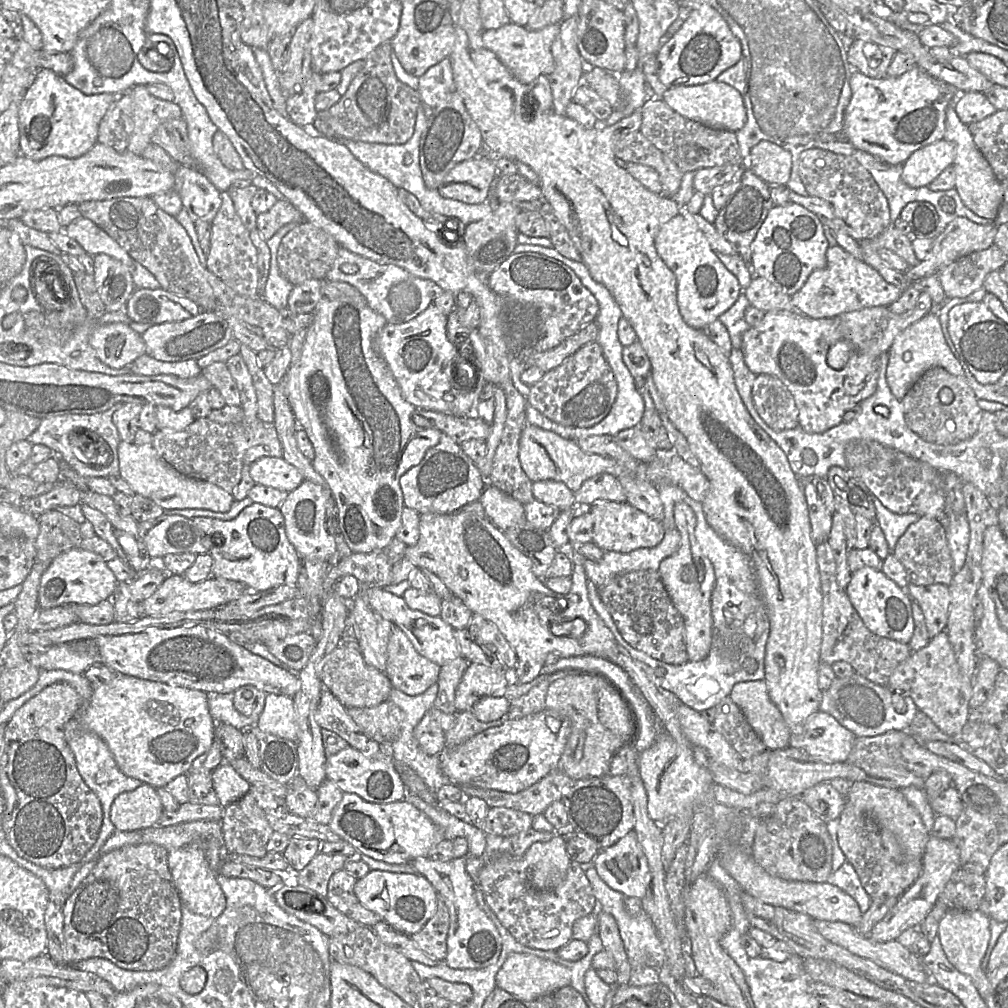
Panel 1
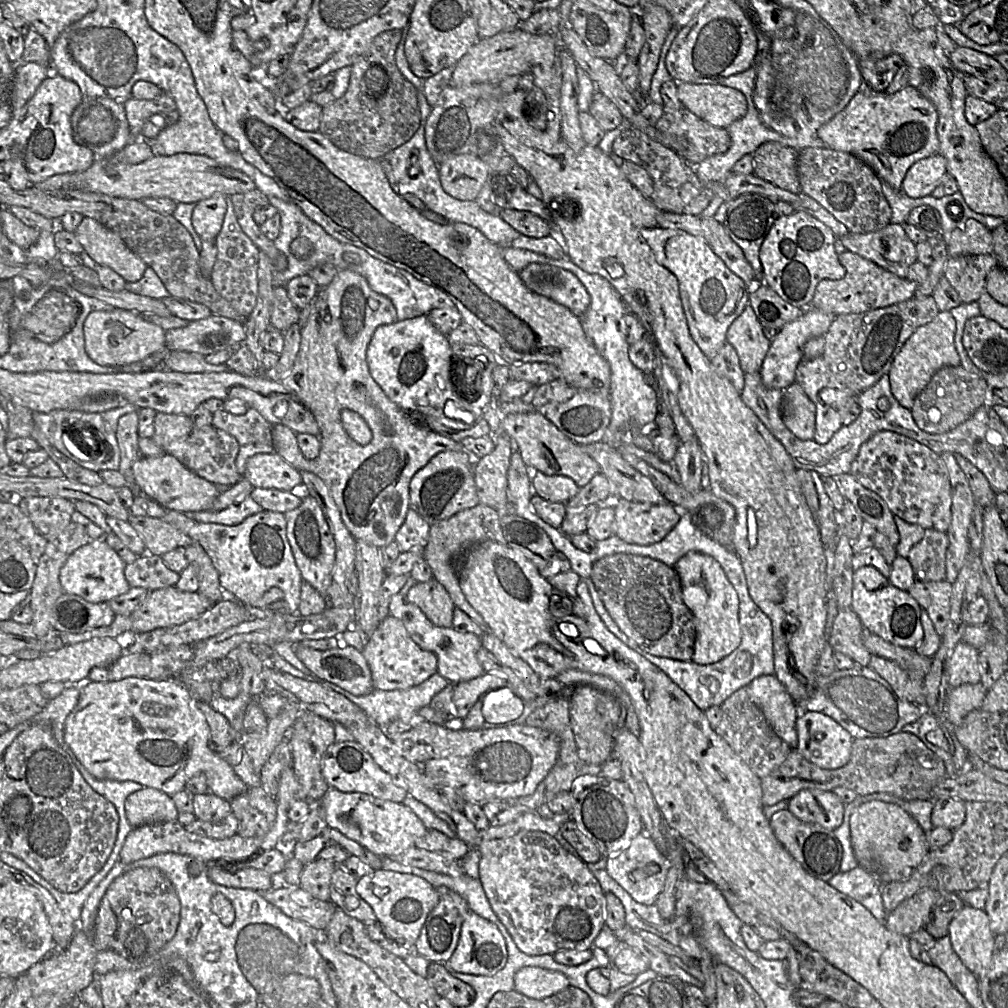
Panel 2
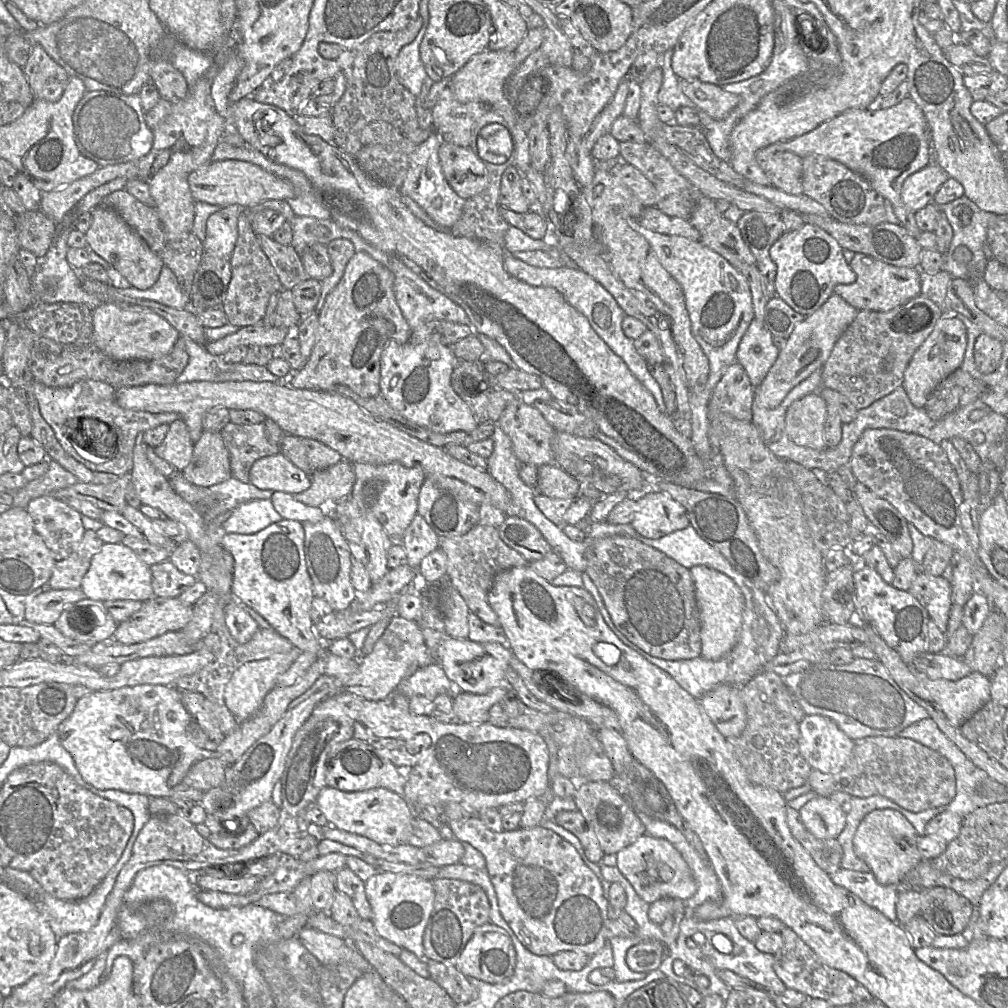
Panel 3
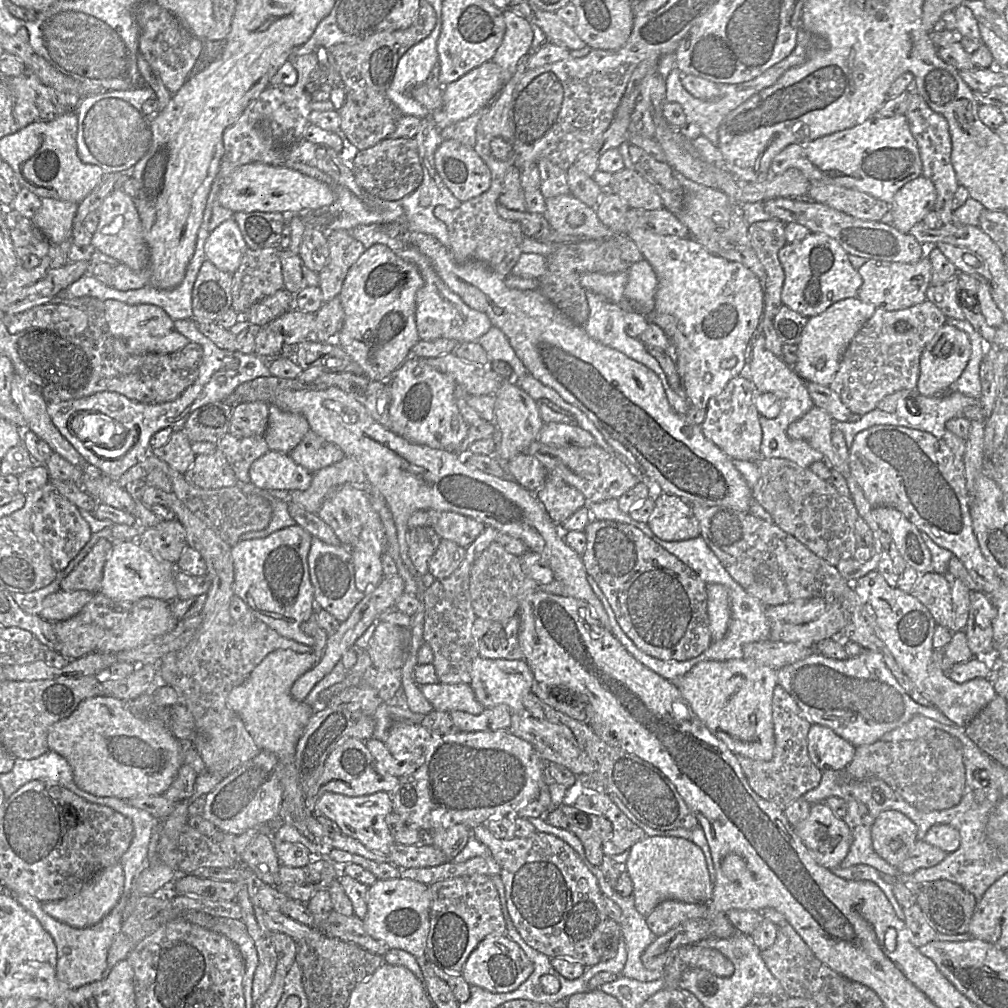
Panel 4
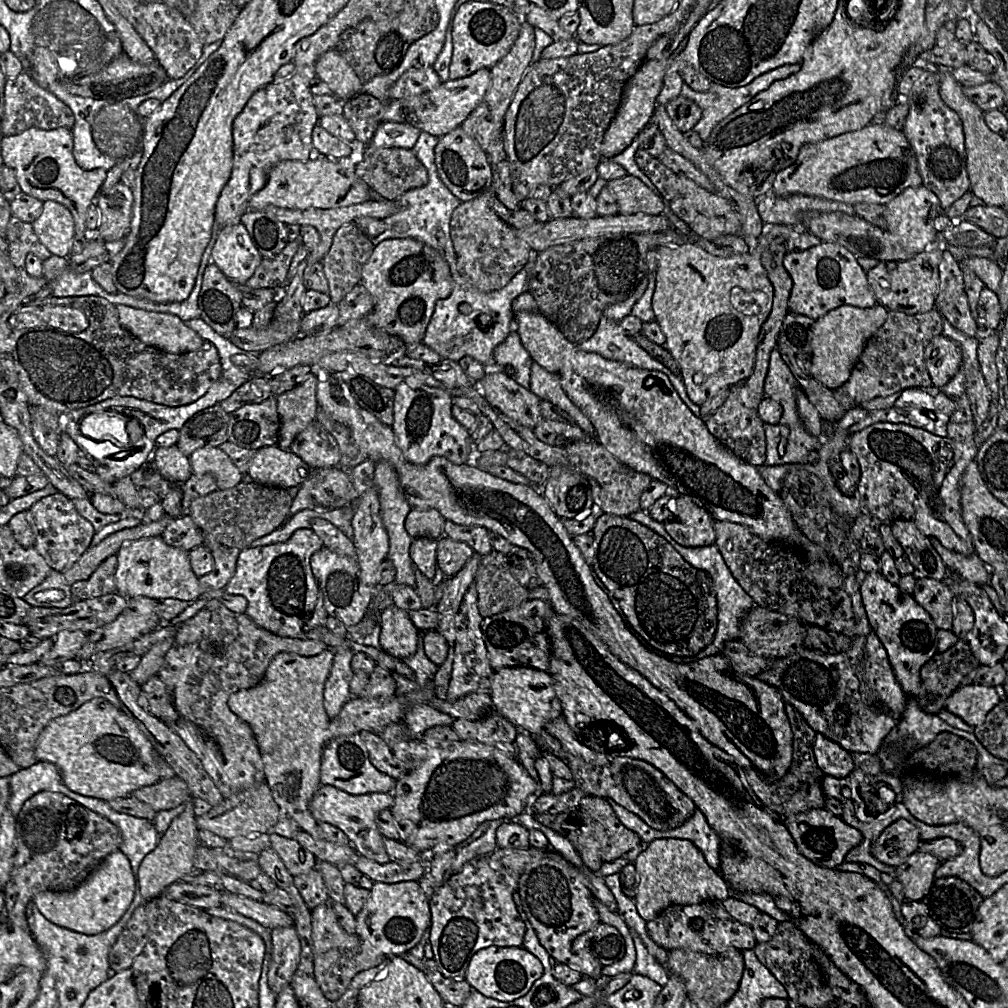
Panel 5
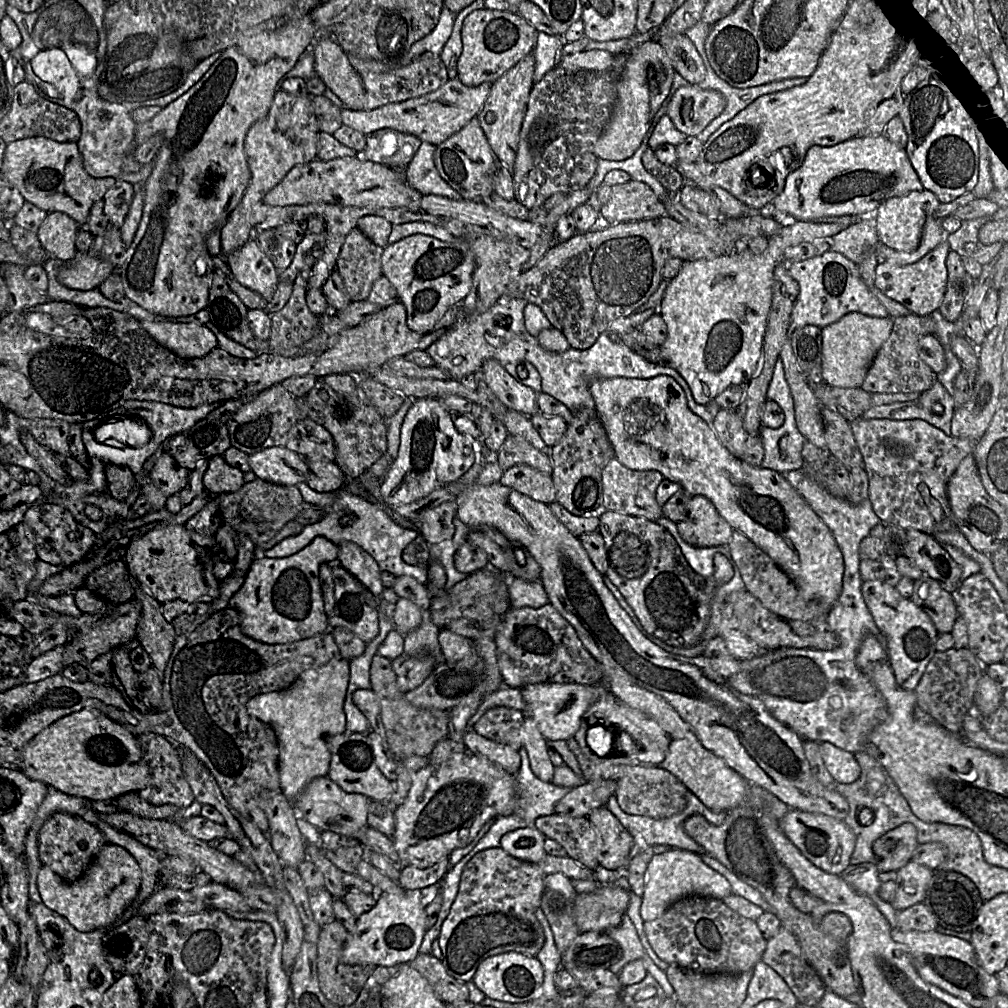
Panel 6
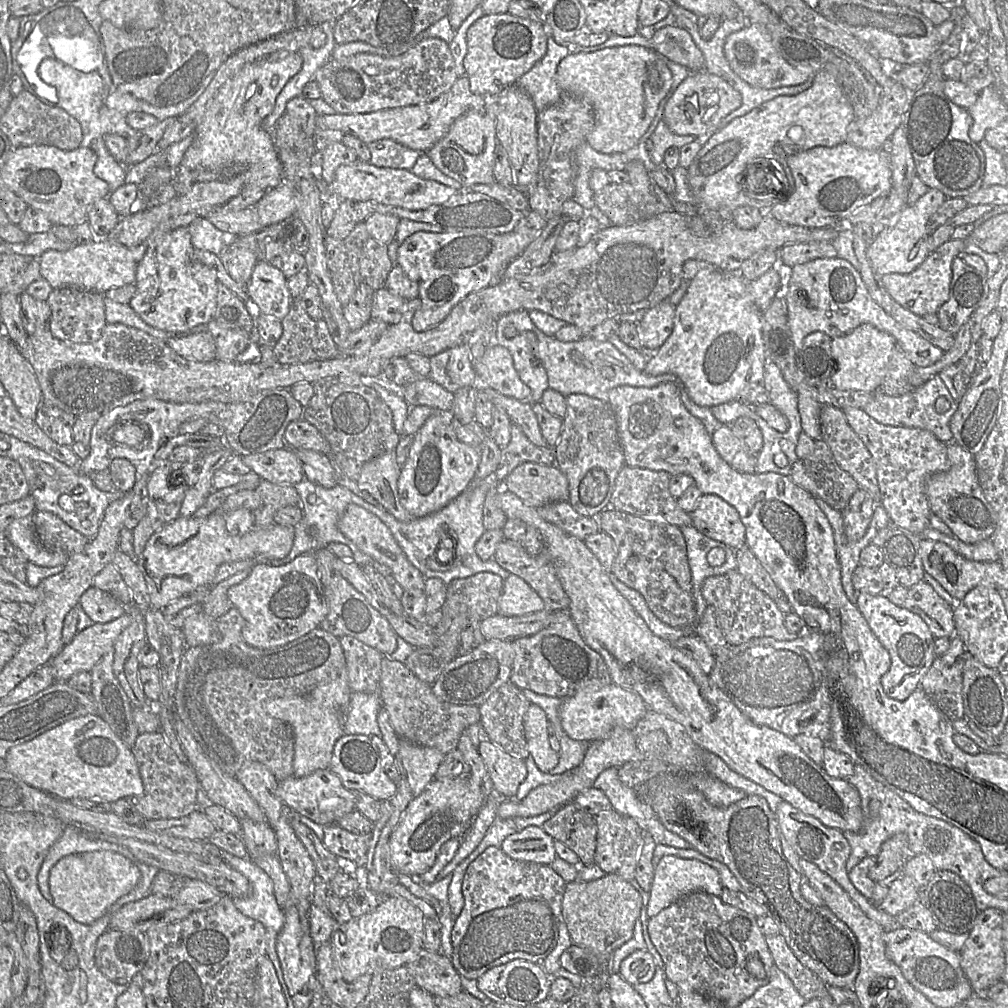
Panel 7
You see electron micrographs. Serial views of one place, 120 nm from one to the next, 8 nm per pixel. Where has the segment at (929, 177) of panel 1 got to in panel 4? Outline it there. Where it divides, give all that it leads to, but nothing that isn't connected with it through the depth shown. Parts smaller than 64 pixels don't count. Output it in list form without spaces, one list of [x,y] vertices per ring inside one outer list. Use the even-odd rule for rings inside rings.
[[[919,176],[902,186],[895,194],[890,206],[894,228],[904,234],[934,209],[936,189],[924,176]]]

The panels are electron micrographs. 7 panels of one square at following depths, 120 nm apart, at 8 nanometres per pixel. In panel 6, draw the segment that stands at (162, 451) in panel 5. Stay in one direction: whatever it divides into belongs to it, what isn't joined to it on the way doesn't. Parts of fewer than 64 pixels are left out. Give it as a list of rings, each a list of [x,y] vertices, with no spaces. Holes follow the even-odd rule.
[[[163,452],[148,476],[167,497],[178,494],[188,483],[192,471],[180,466],[169,453]]]

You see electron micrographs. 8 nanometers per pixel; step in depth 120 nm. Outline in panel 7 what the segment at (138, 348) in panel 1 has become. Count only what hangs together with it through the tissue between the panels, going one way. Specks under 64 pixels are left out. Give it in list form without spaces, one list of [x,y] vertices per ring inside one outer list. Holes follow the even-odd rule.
[[[208,331],[170,338],[166,344],[187,360],[209,362],[216,359],[216,343]]]

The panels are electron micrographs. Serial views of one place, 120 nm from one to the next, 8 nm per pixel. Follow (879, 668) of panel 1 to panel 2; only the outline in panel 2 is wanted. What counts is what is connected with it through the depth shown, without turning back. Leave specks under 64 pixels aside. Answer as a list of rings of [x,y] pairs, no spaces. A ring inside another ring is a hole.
[[[851,608],[841,609],[834,619],[828,643],[834,652],[848,656],[856,665],[867,667],[872,654],[863,645],[863,630],[859,617]]]

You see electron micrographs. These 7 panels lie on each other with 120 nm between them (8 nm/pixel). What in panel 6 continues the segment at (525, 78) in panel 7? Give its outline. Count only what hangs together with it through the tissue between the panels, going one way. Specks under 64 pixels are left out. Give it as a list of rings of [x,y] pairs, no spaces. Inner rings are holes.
[[[538,31],[537,43],[533,50],[535,66],[533,82],[539,82],[543,76],[558,65],[564,41],[560,36],[551,36]]]

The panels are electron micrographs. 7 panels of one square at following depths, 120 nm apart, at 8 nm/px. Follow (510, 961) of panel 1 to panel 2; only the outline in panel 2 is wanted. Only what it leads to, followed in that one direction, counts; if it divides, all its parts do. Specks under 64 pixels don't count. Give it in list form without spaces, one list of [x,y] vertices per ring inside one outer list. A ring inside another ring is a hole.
[[[536,966],[523,967],[514,976],[514,990],[536,1000],[550,997],[568,986],[568,978],[561,972]]]

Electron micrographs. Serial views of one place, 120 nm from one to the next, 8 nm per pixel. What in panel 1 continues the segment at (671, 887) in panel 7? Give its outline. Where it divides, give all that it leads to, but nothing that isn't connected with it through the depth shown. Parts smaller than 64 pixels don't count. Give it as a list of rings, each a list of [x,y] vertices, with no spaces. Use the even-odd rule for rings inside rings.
[[[634,832],[601,849],[593,860],[600,878],[613,890],[640,900],[650,883],[648,860]]]

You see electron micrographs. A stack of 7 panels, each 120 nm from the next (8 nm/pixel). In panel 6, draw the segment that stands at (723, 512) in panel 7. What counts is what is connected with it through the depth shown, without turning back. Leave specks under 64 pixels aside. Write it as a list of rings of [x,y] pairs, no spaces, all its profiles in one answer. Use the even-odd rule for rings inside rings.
[[[692,496],[685,518],[677,523],[680,537],[693,547],[728,545],[734,529],[704,496]]]

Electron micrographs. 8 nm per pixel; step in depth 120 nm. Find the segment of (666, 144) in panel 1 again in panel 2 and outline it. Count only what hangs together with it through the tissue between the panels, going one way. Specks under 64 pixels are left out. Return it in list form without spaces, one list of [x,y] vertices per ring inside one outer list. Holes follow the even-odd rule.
[[[663,107],[664,113],[655,127],[664,133],[685,137],[688,141],[683,160],[695,166],[707,157],[725,153],[731,144],[725,128],[714,127],[689,110]]]

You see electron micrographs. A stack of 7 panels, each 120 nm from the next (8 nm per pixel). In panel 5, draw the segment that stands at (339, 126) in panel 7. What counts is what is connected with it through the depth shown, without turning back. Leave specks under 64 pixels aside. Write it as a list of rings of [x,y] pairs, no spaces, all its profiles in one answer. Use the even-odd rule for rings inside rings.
[[[482,68],[467,76],[441,83],[437,88],[418,96],[389,101],[383,122],[410,124],[420,131],[441,138],[459,127],[483,100],[490,85],[491,71]]]

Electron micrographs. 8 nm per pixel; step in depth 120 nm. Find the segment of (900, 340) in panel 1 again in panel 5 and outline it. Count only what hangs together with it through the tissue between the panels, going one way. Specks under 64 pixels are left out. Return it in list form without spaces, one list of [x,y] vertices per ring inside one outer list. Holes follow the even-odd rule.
[[[940,334],[926,345],[924,361],[933,386],[942,388],[961,368],[962,351],[955,341]]]

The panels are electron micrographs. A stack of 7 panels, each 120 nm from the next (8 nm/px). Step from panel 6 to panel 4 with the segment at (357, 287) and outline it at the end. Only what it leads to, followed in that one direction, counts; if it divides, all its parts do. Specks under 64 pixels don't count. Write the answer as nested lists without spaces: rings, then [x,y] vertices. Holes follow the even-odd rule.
[[[334,230],[327,235],[329,259],[319,273],[323,303],[339,295],[349,269],[366,251],[364,245],[352,237],[348,230]]]

